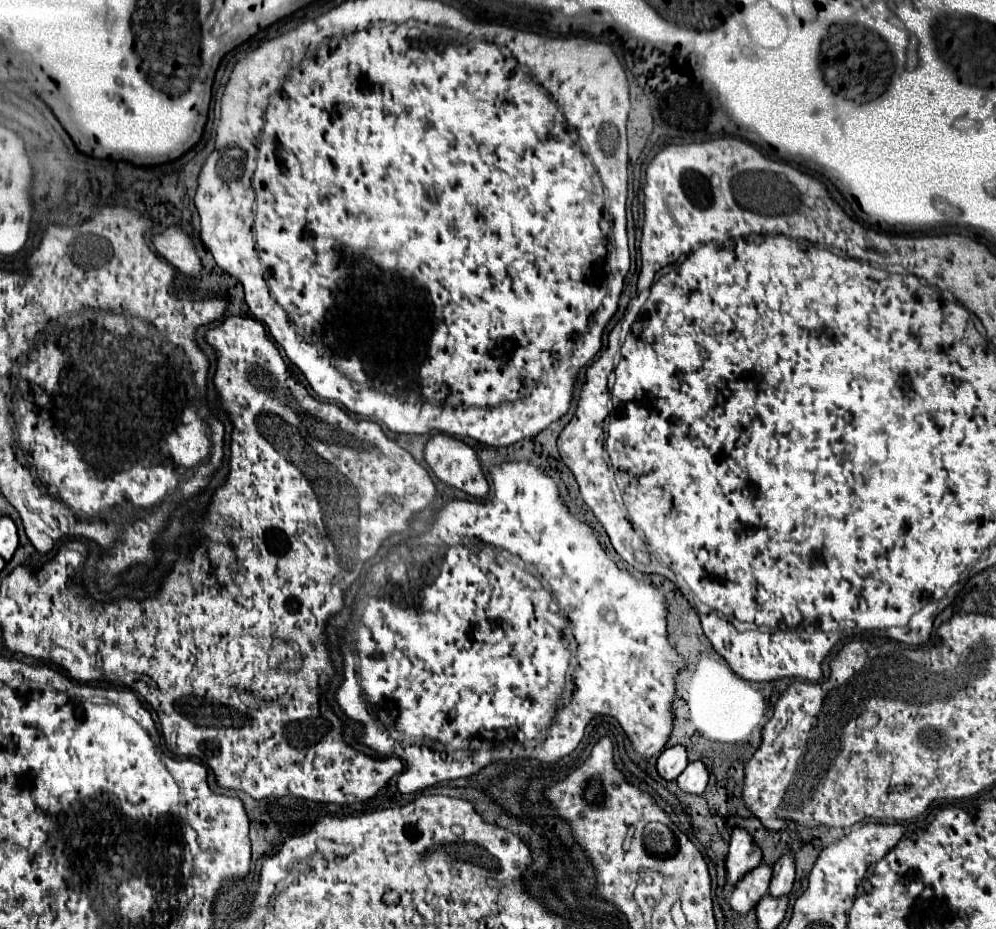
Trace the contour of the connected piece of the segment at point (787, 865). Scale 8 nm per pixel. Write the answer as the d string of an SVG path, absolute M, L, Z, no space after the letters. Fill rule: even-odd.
M787 852L775 866L773 866L773 878L769 886L769 894L779 898L791 892L795 878L795 860L791 858L791 852Z

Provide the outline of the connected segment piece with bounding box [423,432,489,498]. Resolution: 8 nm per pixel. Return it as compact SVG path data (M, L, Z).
M435 434L427 440L423 458L431 472L447 486L459 488L469 496L485 498L489 484L481 472L475 450L449 434Z

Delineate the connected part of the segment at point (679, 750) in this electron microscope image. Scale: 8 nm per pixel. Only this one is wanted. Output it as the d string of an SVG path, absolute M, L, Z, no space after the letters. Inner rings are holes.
M673 746L669 750L663 750L657 758L657 772L667 782L677 780L677 776L687 766L687 750L683 746Z

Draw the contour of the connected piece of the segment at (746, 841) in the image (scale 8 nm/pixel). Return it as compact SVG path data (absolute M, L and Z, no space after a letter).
M735 828L729 842L729 854L725 858L727 882L723 894L727 896L745 874L749 874L753 868L759 866L759 862L761 862L761 852L757 844L751 840L751 836L745 830Z

